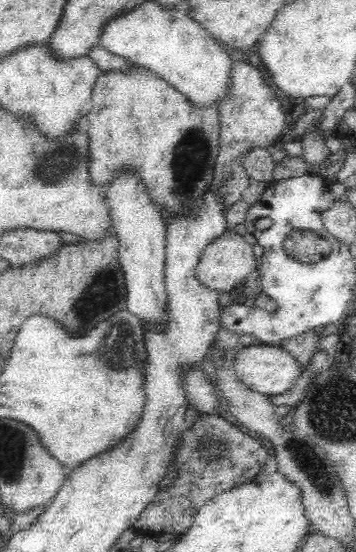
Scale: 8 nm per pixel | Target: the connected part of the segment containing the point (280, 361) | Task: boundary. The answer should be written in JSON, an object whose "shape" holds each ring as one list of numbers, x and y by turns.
{"shape":[[268,344,239,347,231,358,236,378,250,391,260,395,284,395,292,390,302,373,302,365,296,358,280,346]]}

